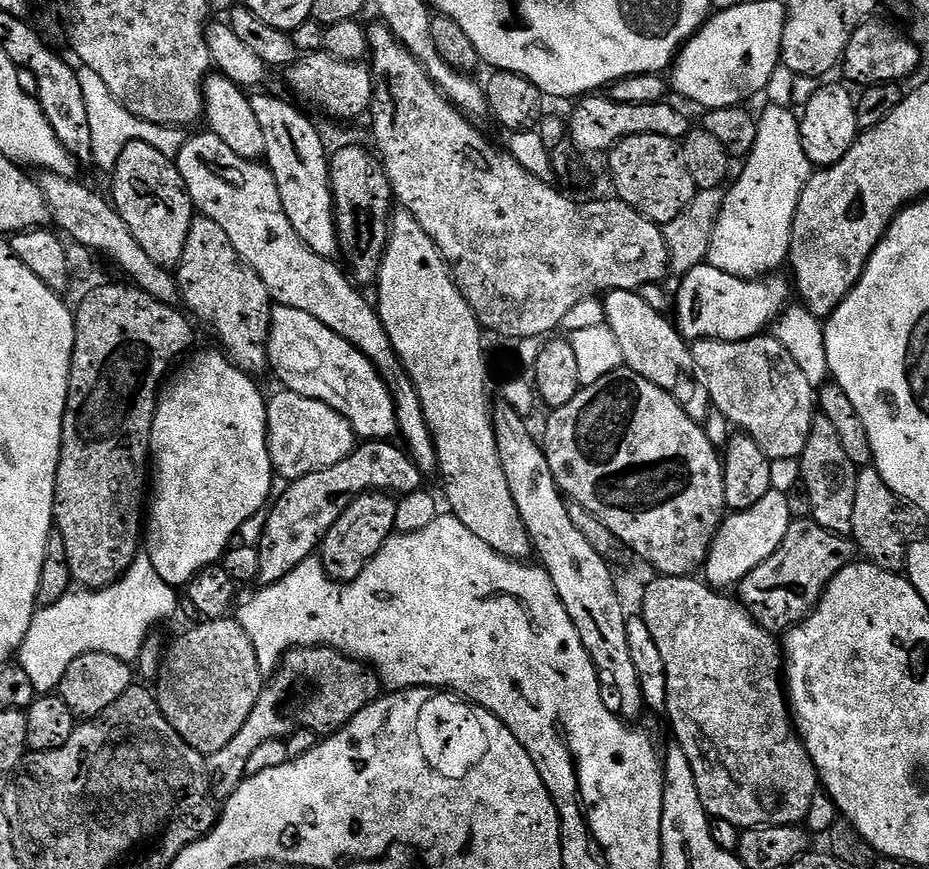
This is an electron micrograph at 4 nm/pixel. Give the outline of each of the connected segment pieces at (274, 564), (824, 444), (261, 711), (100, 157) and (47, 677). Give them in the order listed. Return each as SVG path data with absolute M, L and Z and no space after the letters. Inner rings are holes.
M369 440L357 446L335 466L326 466L326 470L314 470L314 474L306 474L306 478L291 481L286 494L271 505L265 533L258 545L261 585L277 584L286 578L286 574L290 574L290 570L313 559L334 522L342 518L346 506L350 506L354 498L363 492L375 490L402 497L425 487L425 473L421 472L403 447L395 448L394 445L386 440Z
M824 415L812 417L810 438L806 442L806 450L798 457L800 474L806 482L813 502L811 519L818 526L831 532L851 533L854 522L854 490L856 489L856 473L858 468L850 462L833 423Z
M291 648L284 653L283 660L275 674L265 683L262 694L250 712L250 718L246 718L246 726L234 734L234 738L222 750L218 750L213 756L207 757L209 773L214 774L212 794L217 801L228 800L234 790L243 782L248 775L246 762L250 762L250 757L254 755L254 750L262 746L262 742L271 740L284 740L293 736L295 732L310 731L317 734L331 734L340 728L345 728L358 714L373 700L377 699L382 692L382 681L379 674L371 664L364 663L363 660L355 660L354 657L339 652L336 648Z
M81 67L78 71L78 82L82 86L82 98L86 98L86 116L90 118L90 134L92 138L92 157L101 170L115 173L118 158L122 158L122 150L132 142L146 142L154 146L162 154L175 158L184 145L186 136L181 129L167 128L154 122L146 122L138 118L114 94L110 94L110 86L94 70Z
M141 554L110 586L73 590L54 602L54 606L40 608L22 642L18 662L34 682L38 694L52 694L59 689L70 662L82 654L101 652L129 662L139 661L144 643L153 635L152 627L175 614L176 596L177 589L162 582L158 570L154 570L154 562Z

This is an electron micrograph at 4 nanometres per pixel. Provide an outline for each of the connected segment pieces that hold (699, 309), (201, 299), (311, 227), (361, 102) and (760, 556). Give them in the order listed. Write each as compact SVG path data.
M702 263L698 266L694 266L694 270L690 270L689 272L683 273L682 279L684 280L680 284L680 289L676 292L676 316L674 315L674 323L677 328L679 328L681 334L683 334L684 339L689 342L695 342L698 340L749 340L750 338L754 338L755 336L761 335L765 331L764 328L773 323L775 321L776 317L781 315L785 311L786 305L789 303L788 300L788 288L790 292L790 284L788 281L788 284L786 281L783 280L782 277L780 277L780 274L773 275L771 277L772 280L769 282L769 284L760 284L764 283L761 282L759 279L755 280L743 280L742 278L738 278L734 274L726 274L722 270L718 270L714 265L710 263Z
M203 214L193 219L186 250L174 275L180 285L183 307L197 321L200 319L212 327L213 334L220 339L219 347L236 367L249 374L257 374L269 367L268 335L274 307L272 295L266 282L262 282L259 274L240 257L238 250L234 250L226 230L222 230L218 222Z
M252 96L254 114L266 134L266 163L278 182L278 194L290 226L314 250L314 254L339 257L342 241L338 231L338 213L332 200L332 170L329 149L324 149L320 132L295 108L272 96Z
M325 51L301 55L287 69L286 76L302 99L309 100L314 107L340 120L356 120L363 112L365 115L372 107L372 97L376 95L376 83L372 80L372 70L367 63L346 62Z
M770 490L766 497L744 511L727 515L715 535L703 567L707 583L717 590L737 587L747 574L766 560L785 540L793 518L788 506L787 493Z

